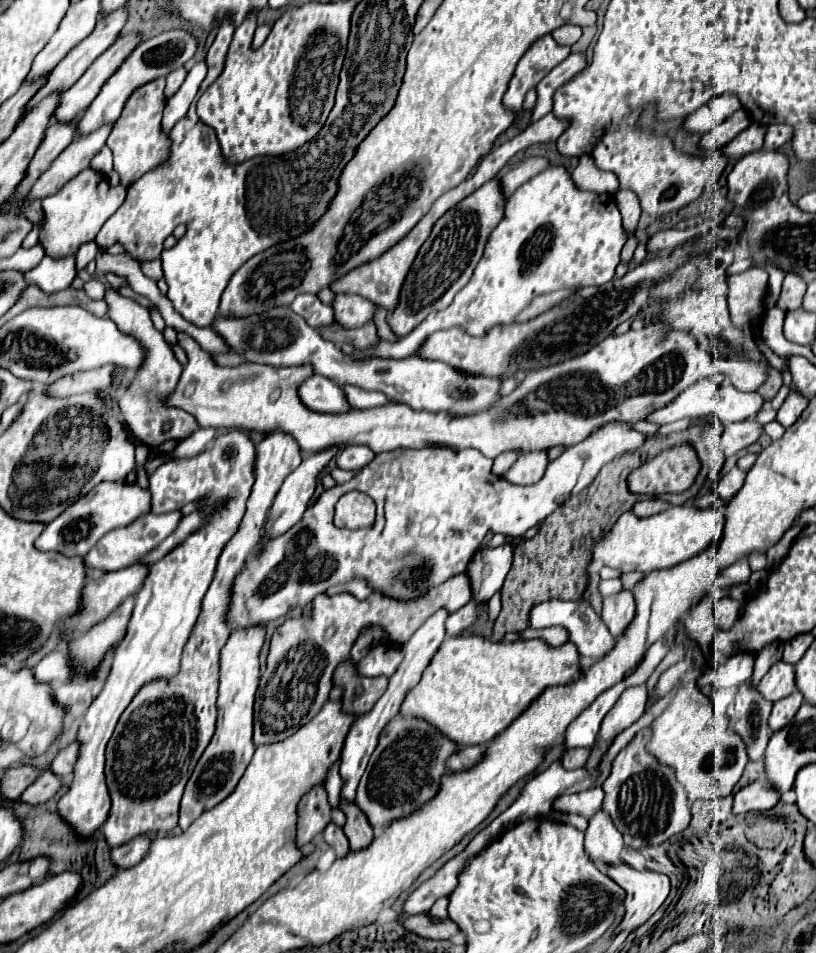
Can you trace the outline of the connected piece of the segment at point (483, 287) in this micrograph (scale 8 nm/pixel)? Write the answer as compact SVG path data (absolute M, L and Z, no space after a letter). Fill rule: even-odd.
M551 166L545 172L537 174L533 180L519 186L509 198L505 206L505 216L499 226L491 232L489 242L485 246L485 254L479 260L469 284L455 296L455 300L441 312L431 312L427 320L423 320L413 332L403 336L399 342L381 340L381 348L377 352L355 352L355 356L413 356L425 344L425 340L437 330L463 328L469 336L485 336L493 326L513 324L517 316L531 304L535 296L555 292L561 288L583 288L583 286L599 286L613 280L615 266L619 264L619 252L625 244L625 234L621 228L621 212L615 204L615 198L595 192L585 192L575 186L571 174L563 166Z

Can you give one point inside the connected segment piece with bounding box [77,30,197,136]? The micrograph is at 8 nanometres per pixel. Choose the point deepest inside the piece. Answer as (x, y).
(158, 56)

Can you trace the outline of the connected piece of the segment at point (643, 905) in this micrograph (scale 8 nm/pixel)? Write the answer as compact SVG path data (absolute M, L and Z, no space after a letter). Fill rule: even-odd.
M615 862L603 866L603 872L611 876L621 888L625 888L625 918L615 932L635 930L665 902L669 894L669 876L653 870L639 870L627 862Z

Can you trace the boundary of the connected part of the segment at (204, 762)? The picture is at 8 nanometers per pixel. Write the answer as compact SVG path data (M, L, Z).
M255 624L247 628L235 628L221 648L221 662L219 662L219 698L217 698L217 728L215 734L205 748L203 756L199 758L193 776L187 782L183 800L181 800L181 814L179 826L181 830L189 828L189 824L201 816L205 810L217 806L223 798L227 798L233 788L237 786L239 778L243 776L245 768L249 766L255 744L253 744L253 704L255 692L259 688L261 678L261 662L259 654L265 644L265 626Z

